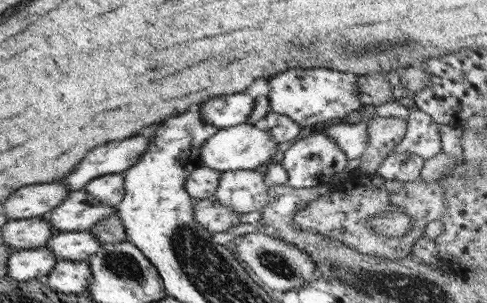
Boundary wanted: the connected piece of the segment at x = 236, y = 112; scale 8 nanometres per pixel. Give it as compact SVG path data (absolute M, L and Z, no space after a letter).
M233 93L224 97L214 97L208 99L200 107L199 116L204 123L224 129L244 123L248 114L252 111L254 97L248 94Z

